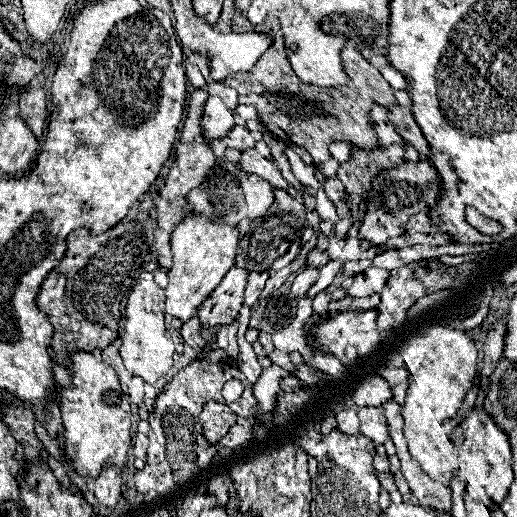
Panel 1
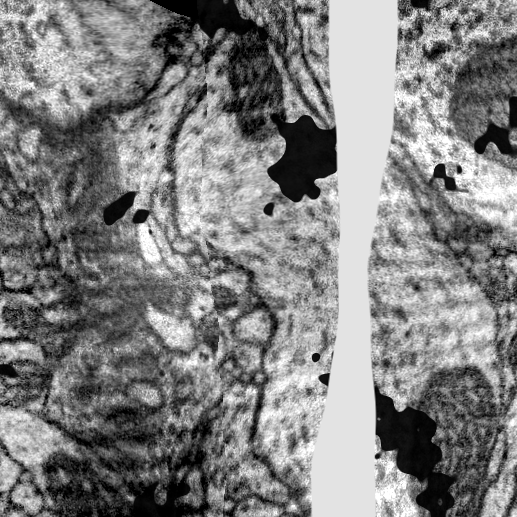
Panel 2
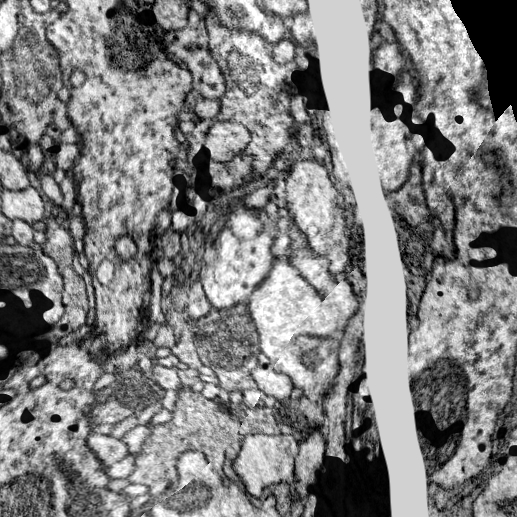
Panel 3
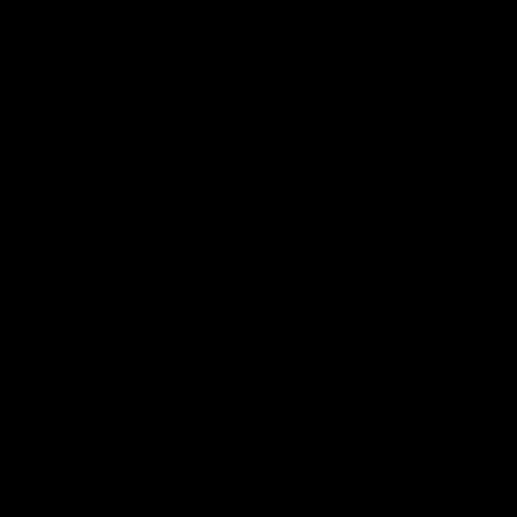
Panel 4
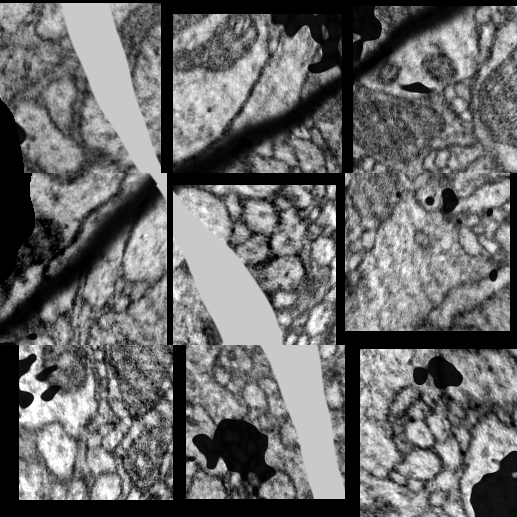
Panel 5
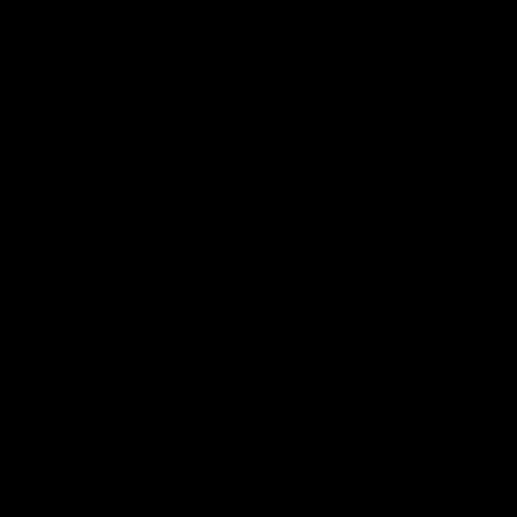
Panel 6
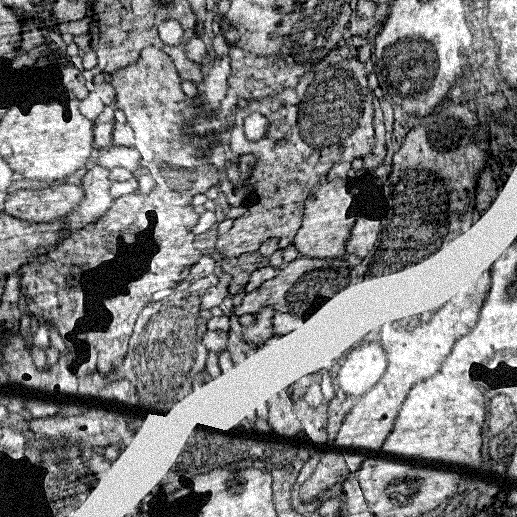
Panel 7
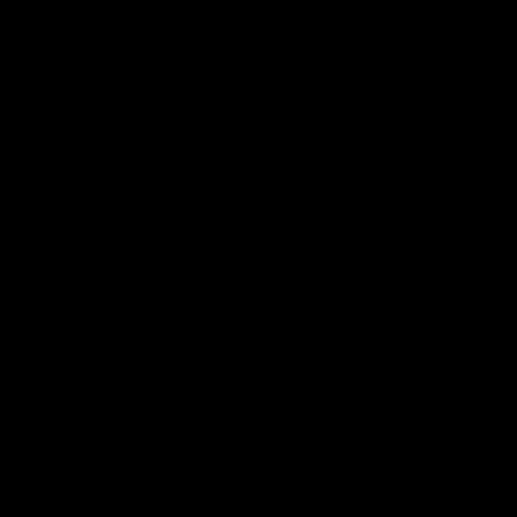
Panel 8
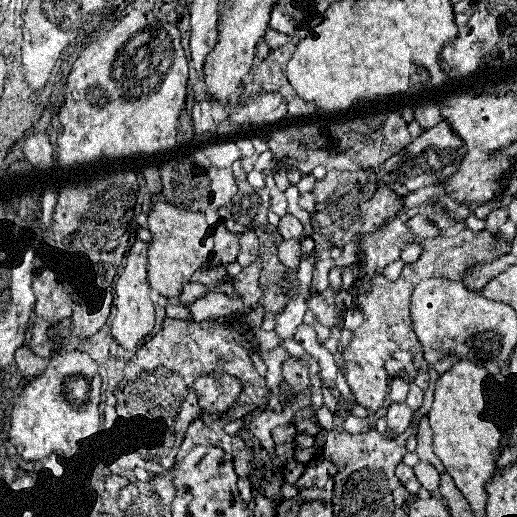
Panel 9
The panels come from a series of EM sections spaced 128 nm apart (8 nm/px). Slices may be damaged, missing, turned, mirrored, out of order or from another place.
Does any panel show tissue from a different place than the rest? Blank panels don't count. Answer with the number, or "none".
2

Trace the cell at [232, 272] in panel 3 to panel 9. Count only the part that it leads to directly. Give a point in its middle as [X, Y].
[227, 243]

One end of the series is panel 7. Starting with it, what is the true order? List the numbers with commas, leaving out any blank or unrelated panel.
7, 5, 9, 1, 3

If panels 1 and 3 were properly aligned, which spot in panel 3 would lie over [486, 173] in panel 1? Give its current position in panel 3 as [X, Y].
[11, 447]

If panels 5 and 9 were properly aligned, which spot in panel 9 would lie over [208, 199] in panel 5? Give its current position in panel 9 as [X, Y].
[196, 231]

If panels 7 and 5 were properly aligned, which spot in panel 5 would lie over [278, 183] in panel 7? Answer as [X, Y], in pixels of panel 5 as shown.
[192, 335]

